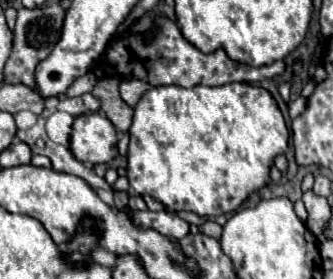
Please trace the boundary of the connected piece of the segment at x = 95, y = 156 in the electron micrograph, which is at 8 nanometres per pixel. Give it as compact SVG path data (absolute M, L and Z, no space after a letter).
M81 114L73 122L69 150L89 166L111 162L117 156L117 130L105 114Z

